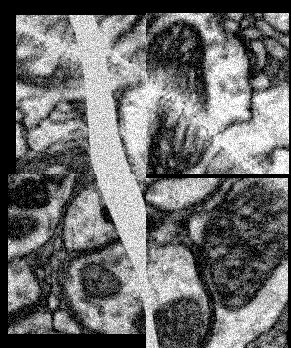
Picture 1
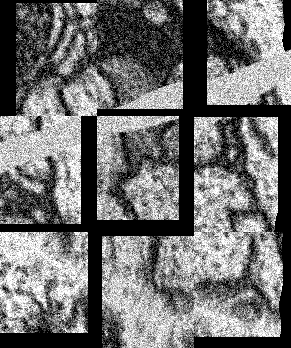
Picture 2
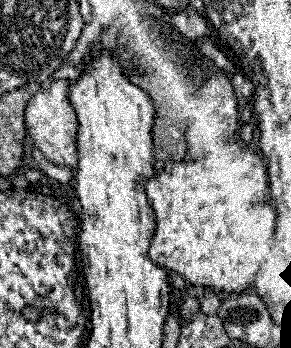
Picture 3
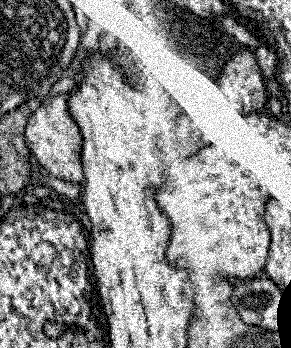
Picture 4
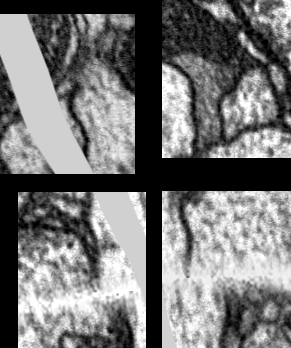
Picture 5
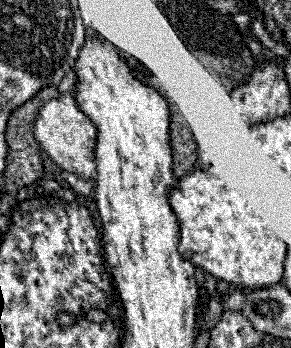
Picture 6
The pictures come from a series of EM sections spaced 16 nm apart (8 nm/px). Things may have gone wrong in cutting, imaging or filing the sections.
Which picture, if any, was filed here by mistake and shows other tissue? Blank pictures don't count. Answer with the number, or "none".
1

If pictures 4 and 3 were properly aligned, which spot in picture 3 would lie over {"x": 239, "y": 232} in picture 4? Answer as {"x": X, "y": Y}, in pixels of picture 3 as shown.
{"x": 230, "y": 247}

